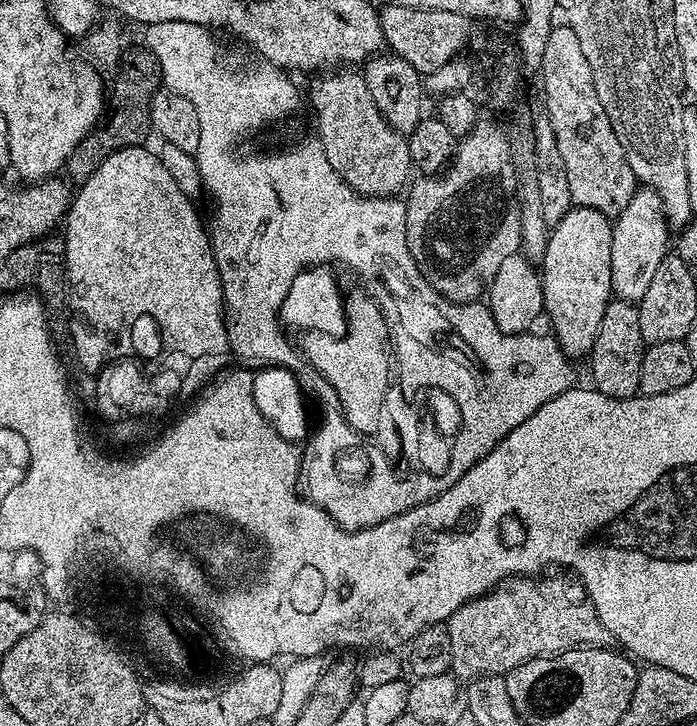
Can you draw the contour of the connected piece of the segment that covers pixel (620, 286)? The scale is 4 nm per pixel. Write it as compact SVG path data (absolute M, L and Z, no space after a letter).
M637 187L634 198L630 198L630 206L626 206L626 210L620 212L618 222L612 225L610 282L612 283L612 295L615 299L638 302L642 298L642 294L646 294L646 290L654 278L654 273L658 270L658 265L662 263L662 258L669 255L670 240L668 244L668 235L670 235L668 220L664 217L662 202L658 198L658 194L654 194L652 188Z

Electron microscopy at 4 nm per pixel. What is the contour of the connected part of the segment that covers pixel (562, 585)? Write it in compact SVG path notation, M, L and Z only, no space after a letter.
M560 575L564 576L513 576L500 581L491 592L485 592L475 600L466 601L446 621L452 655L451 675L455 676L457 681L471 682L485 674L507 674L511 668L522 662L565 652L567 648L607 645L610 640L608 631L606 626L602 626L583 584L571 575Z

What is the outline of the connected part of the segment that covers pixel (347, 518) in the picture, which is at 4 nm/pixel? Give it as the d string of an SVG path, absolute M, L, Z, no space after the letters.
M387 459L376 460L376 468L372 468L372 472L368 472L368 480L364 480L364 484L340 484L338 474L326 474L319 472L314 466L308 466L302 472L302 484L308 487L306 496L313 504L323 506L324 512L334 523L340 528L346 528L349 532L357 532L359 528L369 528L370 526L378 526L384 520L389 520L395 516L400 516L406 510L417 508L419 504L425 504L428 500L433 500L436 493L444 491L445 481L436 480L431 484L430 481L424 480L421 484L396 484L396 476L392 473L391 463Z

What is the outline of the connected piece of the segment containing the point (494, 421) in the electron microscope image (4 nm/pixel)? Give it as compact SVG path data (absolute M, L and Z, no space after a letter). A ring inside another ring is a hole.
M409 263L407 269L422 298L418 308L444 320L430 322L430 342L414 342L412 332L406 330L391 333L390 340L400 347L404 376L416 376L416 384L444 384L460 400L460 408L464 408L464 433L456 456L450 457L450 465L473 468L514 426L522 426L534 410L573 387L573 361L562 351L555 336L532 336L531 331L506 334L498 330L498 322L494 322L483 303L455 304L429 286L416 264ZM468 448L476 449L468 456Z

